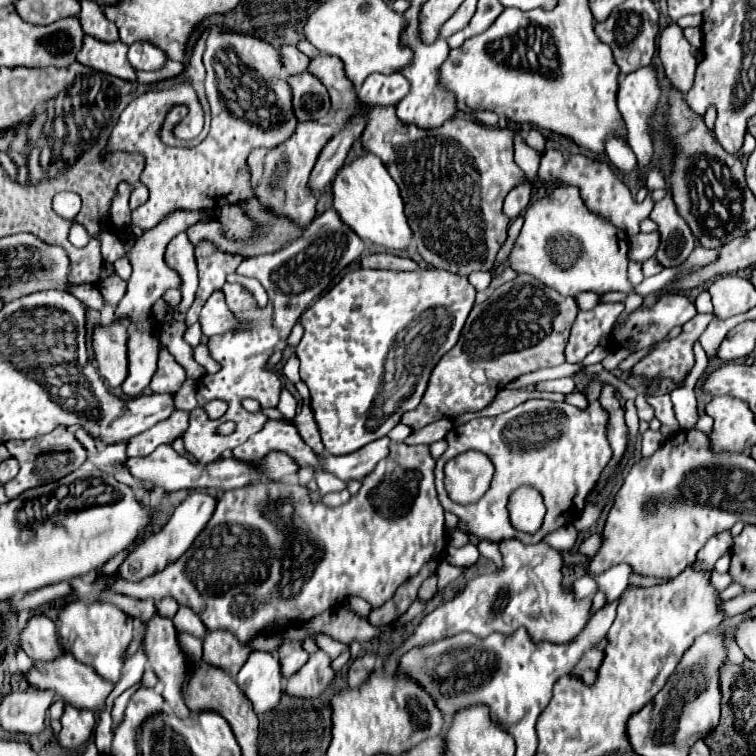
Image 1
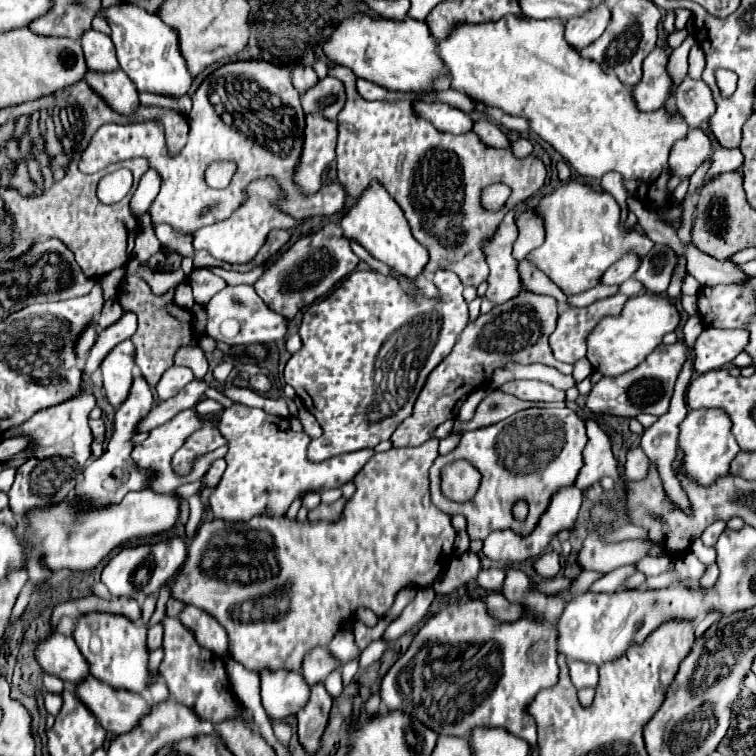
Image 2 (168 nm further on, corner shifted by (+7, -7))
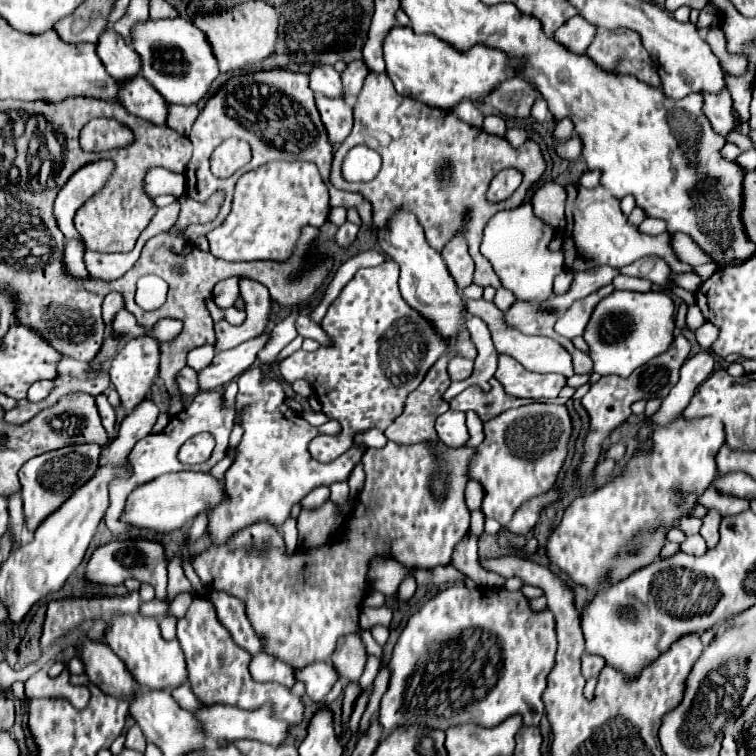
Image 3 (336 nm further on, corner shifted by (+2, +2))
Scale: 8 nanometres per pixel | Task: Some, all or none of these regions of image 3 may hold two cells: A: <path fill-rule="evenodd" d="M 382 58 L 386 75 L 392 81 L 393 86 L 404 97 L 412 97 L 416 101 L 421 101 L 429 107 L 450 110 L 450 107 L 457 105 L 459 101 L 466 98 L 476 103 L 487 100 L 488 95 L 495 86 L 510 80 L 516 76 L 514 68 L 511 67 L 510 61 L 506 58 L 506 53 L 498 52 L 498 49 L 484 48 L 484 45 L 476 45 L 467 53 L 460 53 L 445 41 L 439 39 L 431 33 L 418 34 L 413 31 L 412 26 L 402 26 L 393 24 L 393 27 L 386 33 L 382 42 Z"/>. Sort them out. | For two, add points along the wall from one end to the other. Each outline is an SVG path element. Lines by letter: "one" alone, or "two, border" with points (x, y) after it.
A: one

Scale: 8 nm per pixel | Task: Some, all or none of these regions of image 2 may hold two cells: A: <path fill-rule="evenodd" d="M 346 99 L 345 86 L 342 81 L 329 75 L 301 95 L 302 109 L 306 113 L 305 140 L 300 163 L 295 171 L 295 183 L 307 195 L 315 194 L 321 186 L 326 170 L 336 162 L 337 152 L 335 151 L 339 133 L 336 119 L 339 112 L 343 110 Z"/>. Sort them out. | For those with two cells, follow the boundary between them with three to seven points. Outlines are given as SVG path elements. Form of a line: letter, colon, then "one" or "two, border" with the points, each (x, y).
A: two, border (306, 114), (308, 112), (318, 112), (329, 119), (335, 120)

